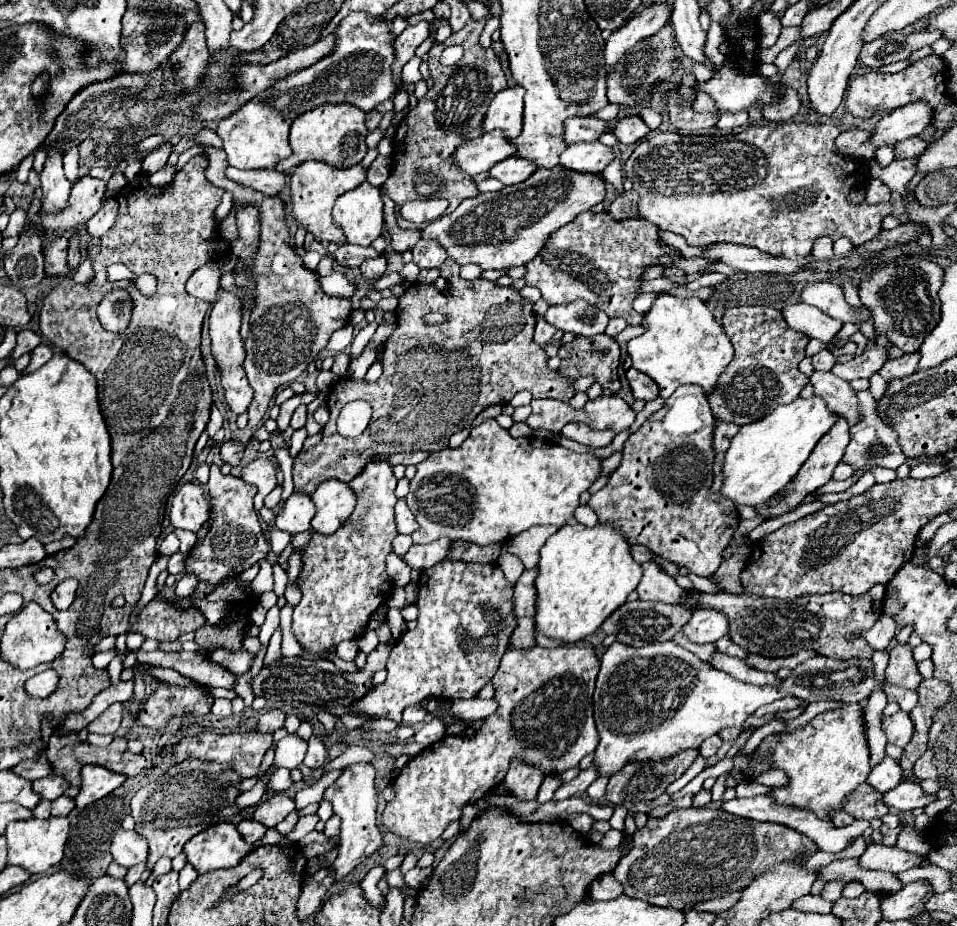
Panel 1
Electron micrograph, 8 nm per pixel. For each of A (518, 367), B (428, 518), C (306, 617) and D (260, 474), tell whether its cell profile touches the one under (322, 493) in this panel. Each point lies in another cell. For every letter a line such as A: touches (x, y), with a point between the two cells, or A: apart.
A: touches (328, 480)
B: apart
C: touches (346, 518)
D: apart

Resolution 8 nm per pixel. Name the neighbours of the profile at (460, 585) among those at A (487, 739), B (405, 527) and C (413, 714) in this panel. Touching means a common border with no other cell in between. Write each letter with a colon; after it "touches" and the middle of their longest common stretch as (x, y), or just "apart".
A: touches (499, 665)
B: apart
C: touches (403, 711)

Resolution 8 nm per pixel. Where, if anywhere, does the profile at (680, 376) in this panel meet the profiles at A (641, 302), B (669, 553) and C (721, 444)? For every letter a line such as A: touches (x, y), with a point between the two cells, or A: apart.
A: touches (652, 304)
B: touches (689, 383)
C: apart

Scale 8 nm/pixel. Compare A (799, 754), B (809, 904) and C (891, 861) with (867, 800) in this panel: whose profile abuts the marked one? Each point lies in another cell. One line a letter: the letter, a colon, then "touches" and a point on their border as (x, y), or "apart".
A: touches (850, 793)
B: apart
C: apart

